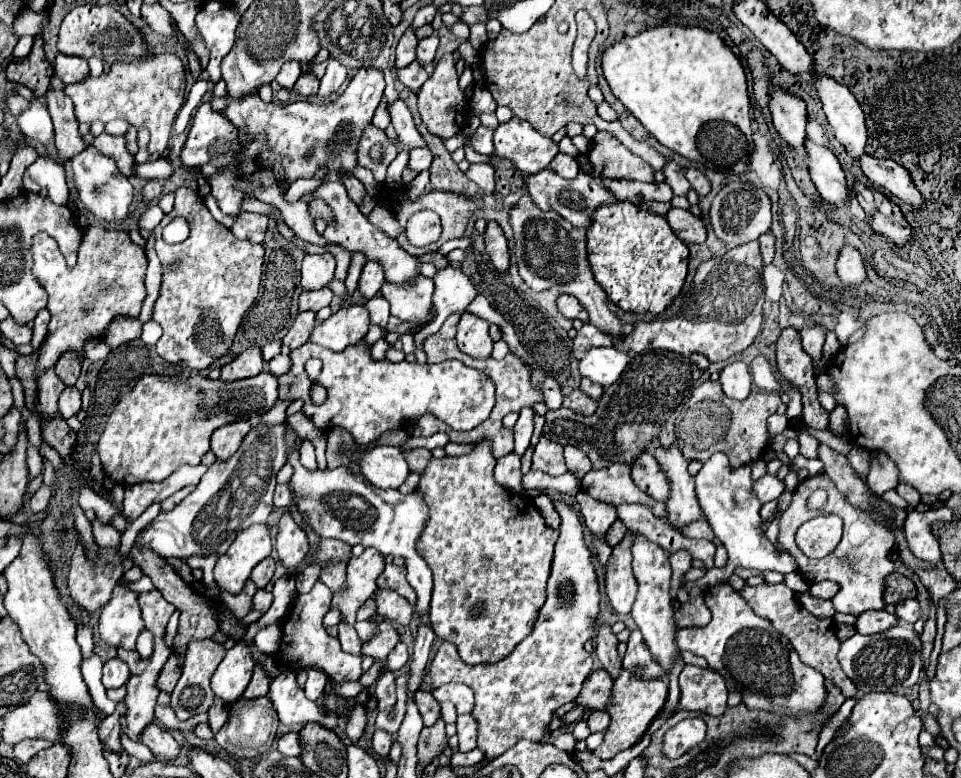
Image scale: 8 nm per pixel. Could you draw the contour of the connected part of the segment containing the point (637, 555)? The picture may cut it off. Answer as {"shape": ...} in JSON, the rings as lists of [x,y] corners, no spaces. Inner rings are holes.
{"shape":[[[637,532],[633,538],[633,544],[631,544],[631,556],[633,556],[633,564],[631,564],[633,574],[635,574],[635,580],[639,586],[631,616],[633,616],[635,624],[639,626],[639,630],[643,632],[651,654],[669,674],[669,670],[673,668],[673,658],[679,652],[679,648],[675,644],[677,630],[673,626],[673,606],[671,606],[671,594],[669,594],[669,580],[671,580],[669,554]]]}

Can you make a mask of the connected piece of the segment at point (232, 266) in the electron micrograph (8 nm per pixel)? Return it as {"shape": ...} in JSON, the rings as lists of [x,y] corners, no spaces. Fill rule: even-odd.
{"shape":[[[179,188],[175,192],[173,212],[159,222],[155,238],[155,250],[163,260],[165,270],[161,296],[155,302],[153,312],[153,320],[163,328],[163,336],[155,344],[155,350],[171,364],[205,370],[227,354],[245,312],[253,306],[259,294],[263,246],[239,240],[229,228],[215,222],[205,200],[193,188]],[[177,216],[187,218],[191,234],[181,244],[167,244],[161,238],[161,230]],[[175,262],[179,262],[179,268],[173,272],[167,270]]]}

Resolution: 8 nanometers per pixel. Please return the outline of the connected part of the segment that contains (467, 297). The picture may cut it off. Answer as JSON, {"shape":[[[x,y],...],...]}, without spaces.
{"shape":[[[447,266],[437,270],[435,278],[435,292],[433,292],[433,306],[437,308],[437,316],[431,323],[425,325],[414,335],[416,345],[415,357],[420,364],[426,364],[427,358],[423,350],[424,340],[439,331],[441,324],[457,310],[465,310],[467,304],[477,296],[477,288],[473,282],[457,268]]]}

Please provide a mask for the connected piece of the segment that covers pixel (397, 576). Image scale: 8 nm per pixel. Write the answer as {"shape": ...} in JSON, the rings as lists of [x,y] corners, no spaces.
{"shape":[[[387,564],[383,574],[379,576],[377,580],[377,588],[389,588],[399,592],[403,598],[407,598],[411,604],[417,602],[417,596],[415,596],[415,590],[409,588],[407,580],[405,580],[405,568],[399,568],[395,564]]]}

